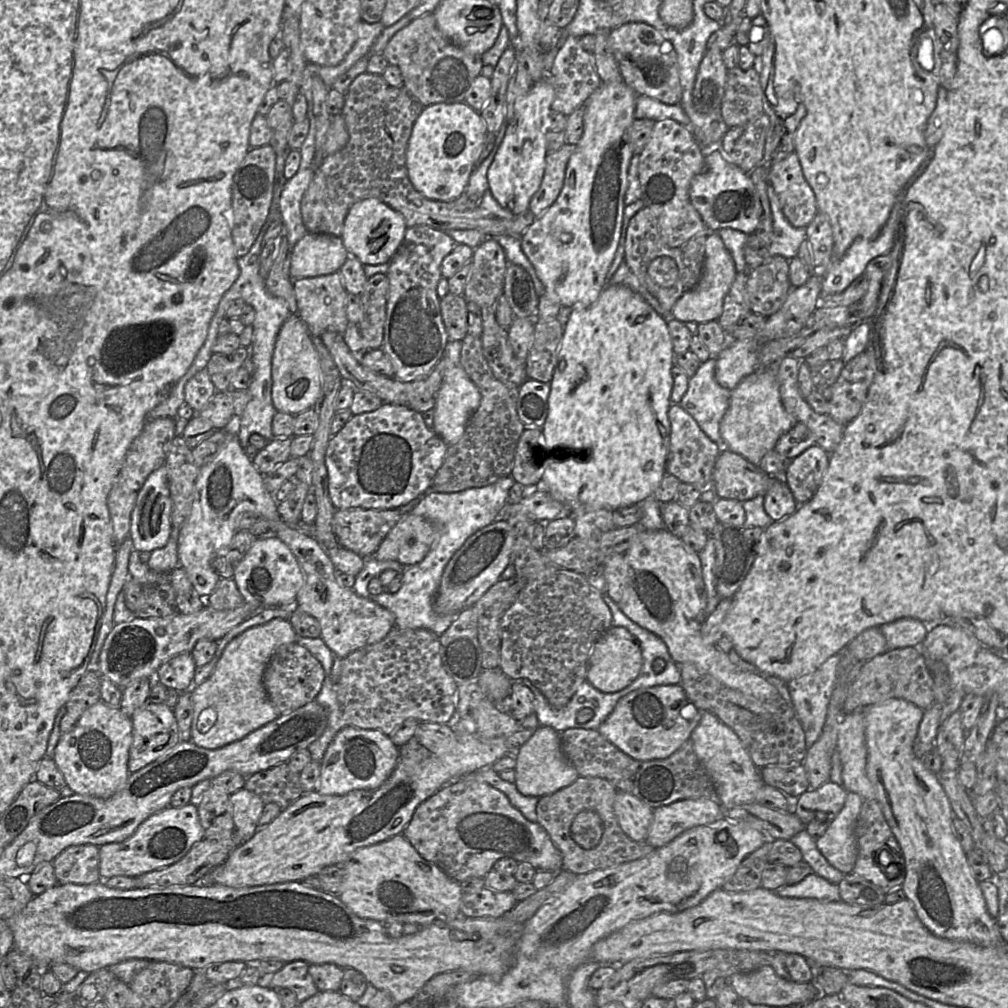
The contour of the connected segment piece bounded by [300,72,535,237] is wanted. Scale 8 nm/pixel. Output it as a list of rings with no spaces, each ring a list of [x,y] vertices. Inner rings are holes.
[[[365,72],[350,84],[341,112],[349,135],[348,142],[341,150],[324,158],[326,133],[331,123],[327,111],[329,89],[320,77],[312,79],[312,112],[316,126],[313,176],[300,203],[307,233],[340,237],[350,207],[367,198],[377,198],[400,213],[407,228],[476,229],[485,235],[521,237],[535,220],[530,209],[512,218],[496,217],[464,193],[448,202],[430,200],[419,193],[408,178],[406,149],[413,125],[424,106],[404,86],[392,87],[381,75]]]

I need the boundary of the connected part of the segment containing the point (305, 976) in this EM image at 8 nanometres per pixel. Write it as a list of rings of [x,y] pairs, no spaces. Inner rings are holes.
[[[303,960],[286,963],[273,974],[269,987],[293,990],[300,1004],[319,992],[308,968],[309,964]]]

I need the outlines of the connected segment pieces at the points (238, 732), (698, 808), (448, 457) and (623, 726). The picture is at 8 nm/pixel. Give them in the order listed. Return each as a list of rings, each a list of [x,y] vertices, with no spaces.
[[[275,618],[247,629],[233,638],[224,648],[211,676],[197,687],[191,688],[194,715],[191,723],[191,741],[206,749],[218,749],[239,741],[256,729],[277,719],[280,714],[269,701],[263,686],[263,675],[272,654],[283,644],[297,641],[290,622]]]
[[[715,798],[681,800],[654,809],[646,843],[660,848],[689,829],[722,819],[723,807]]]
[[[466,334],[461,341],[460,363],[478,388],[481,401],[470,417],[462,437],[447,447],[429,492],[461,492],[488,486],[500,478],[510,476],[516,445],[524,431],[516,411],[518,389],[508,387],[495,378],[485,359],[480,337]]]
[[[678,685],[637,689],[618,700],[597,731],[631,758],[639,761],[666,759],[690,740],[701,719],[699,711]]]

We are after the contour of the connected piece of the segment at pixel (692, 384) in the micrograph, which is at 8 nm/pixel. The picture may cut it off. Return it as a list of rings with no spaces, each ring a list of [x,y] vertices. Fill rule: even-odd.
[[[715,359],[701,363],[697,372],[689,379],[688,388],[682,397],[679,406],[690,415],[697,423],[701,431],[720,449],[724,448],[724,442],[720,434],[720,423],[725,415],[730,402],[731,391],[723,388],[715,379]]]

